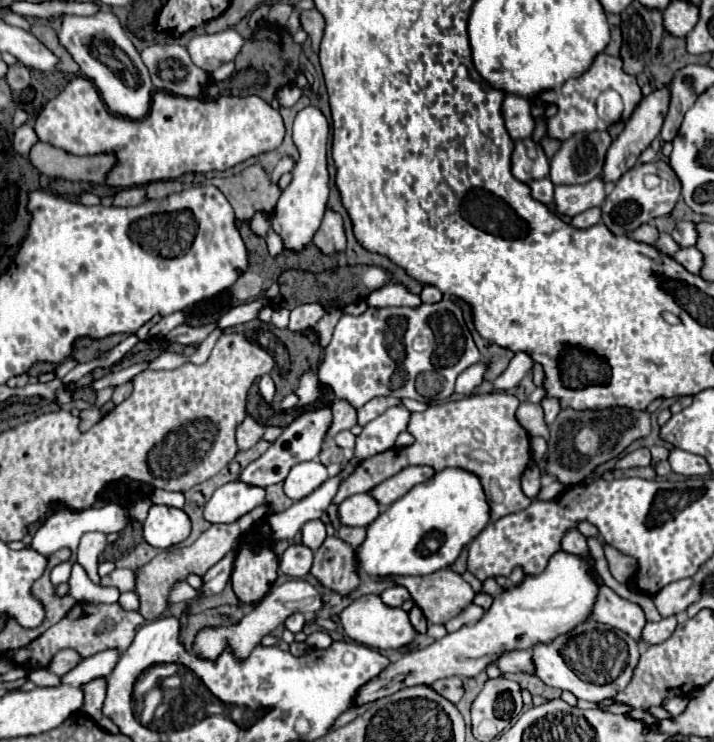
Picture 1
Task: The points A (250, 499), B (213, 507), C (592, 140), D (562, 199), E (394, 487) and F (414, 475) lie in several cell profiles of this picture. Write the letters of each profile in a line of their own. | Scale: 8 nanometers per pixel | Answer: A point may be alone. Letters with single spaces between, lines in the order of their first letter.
A B
C
D
E F

